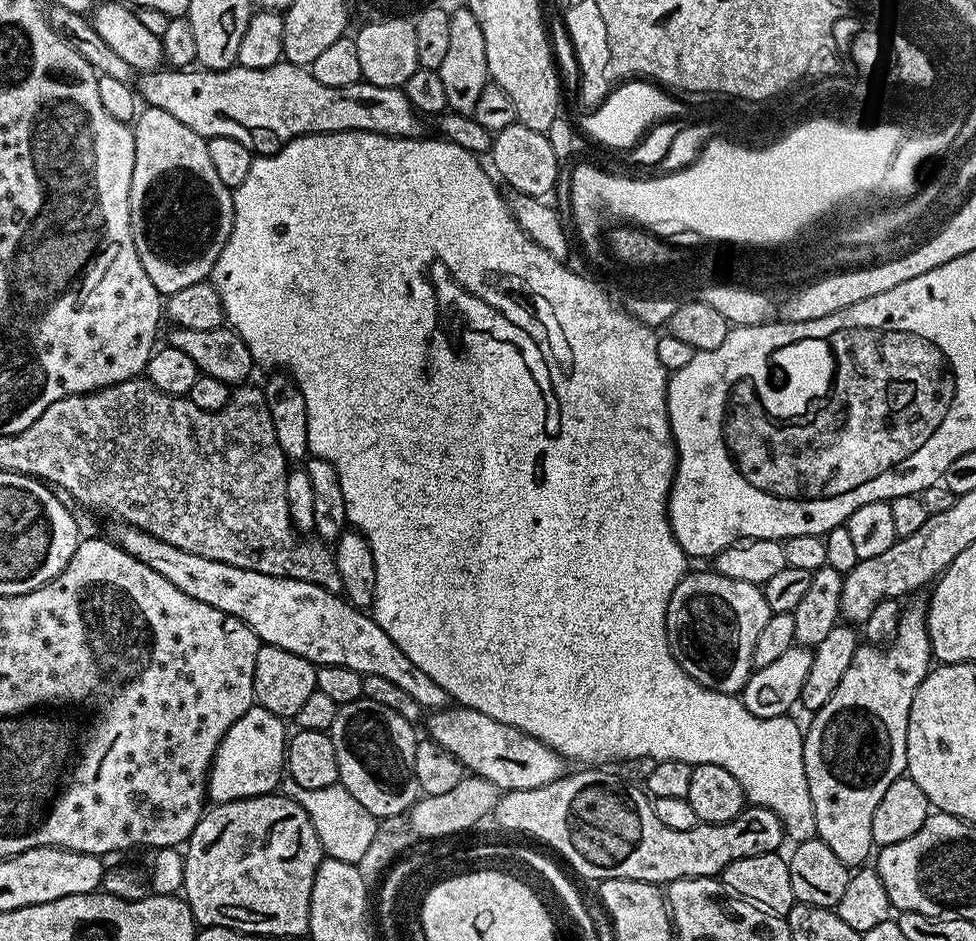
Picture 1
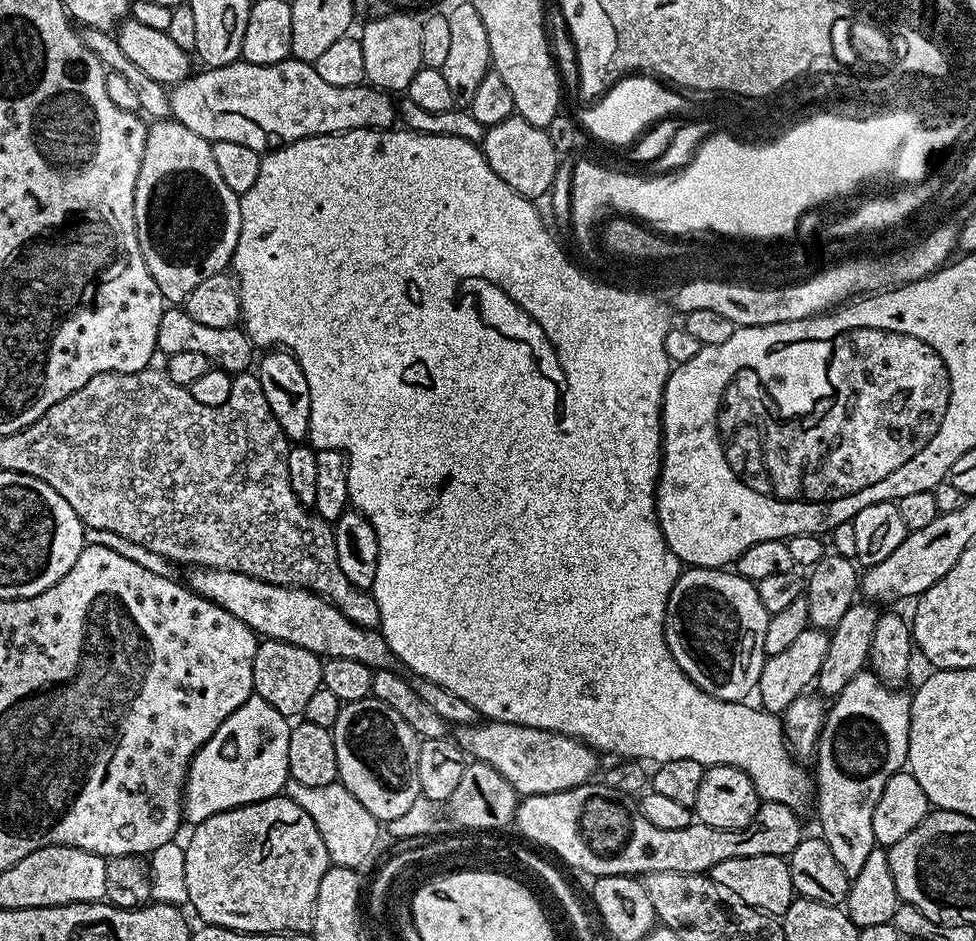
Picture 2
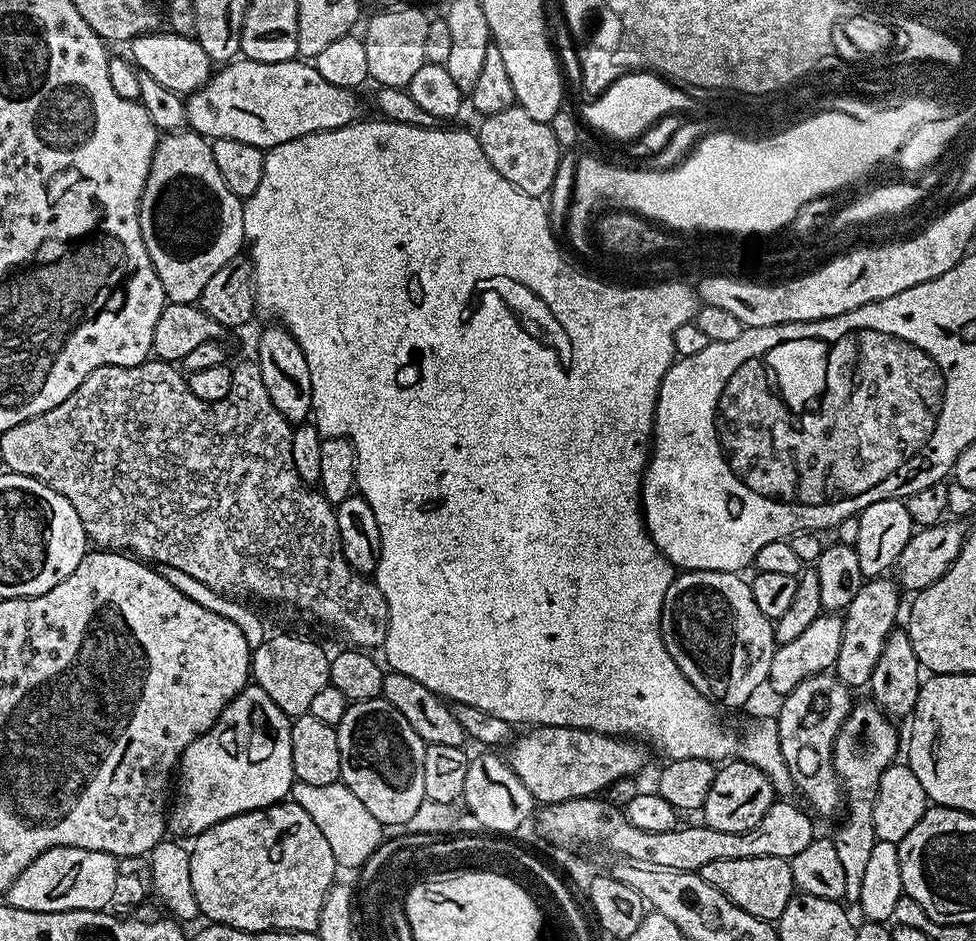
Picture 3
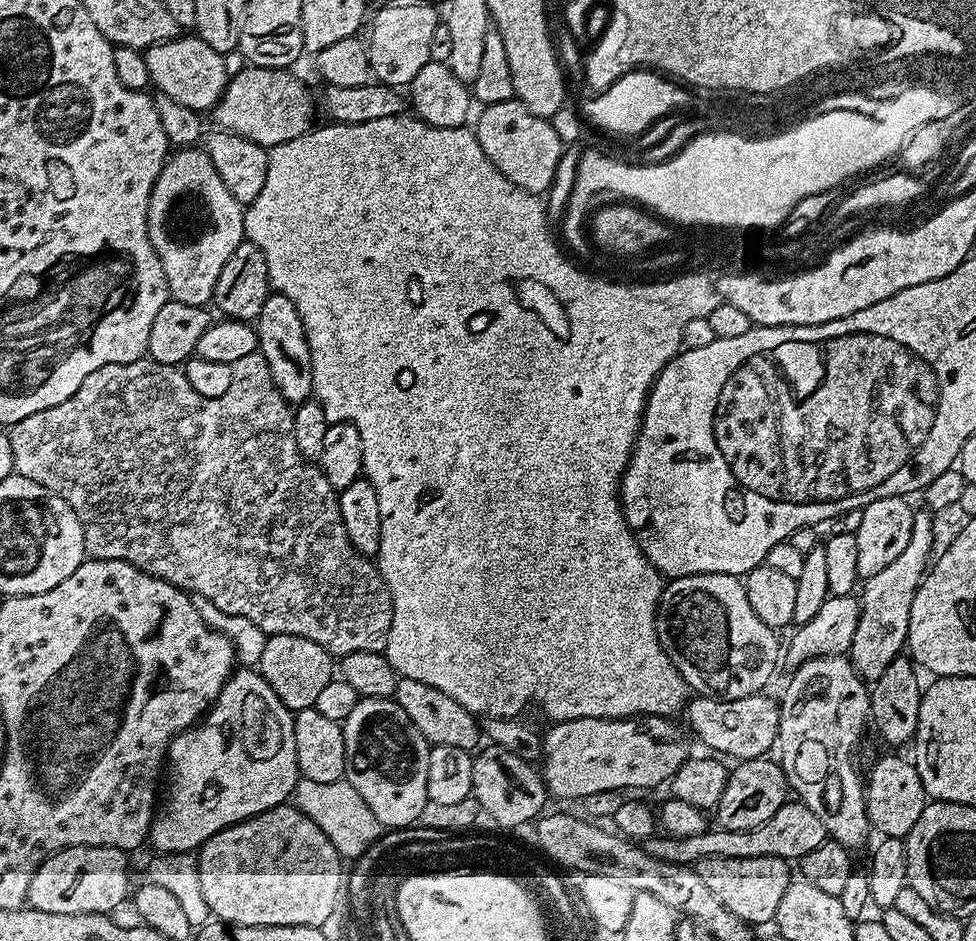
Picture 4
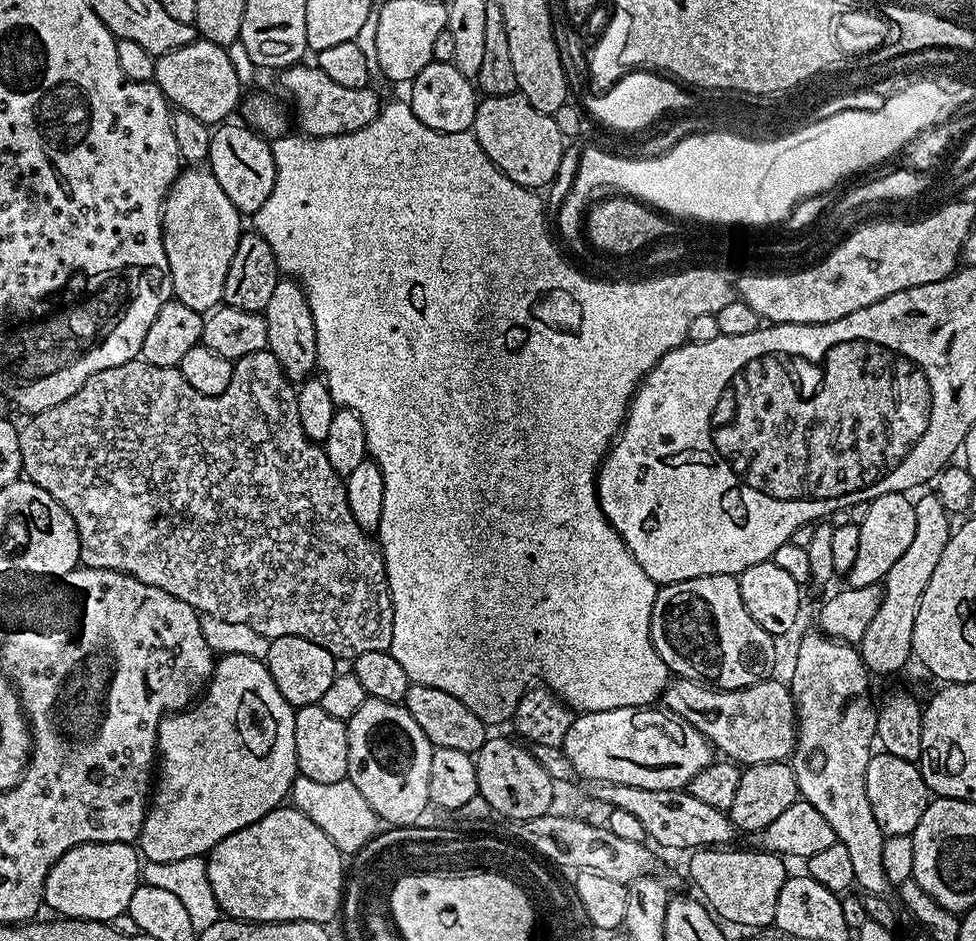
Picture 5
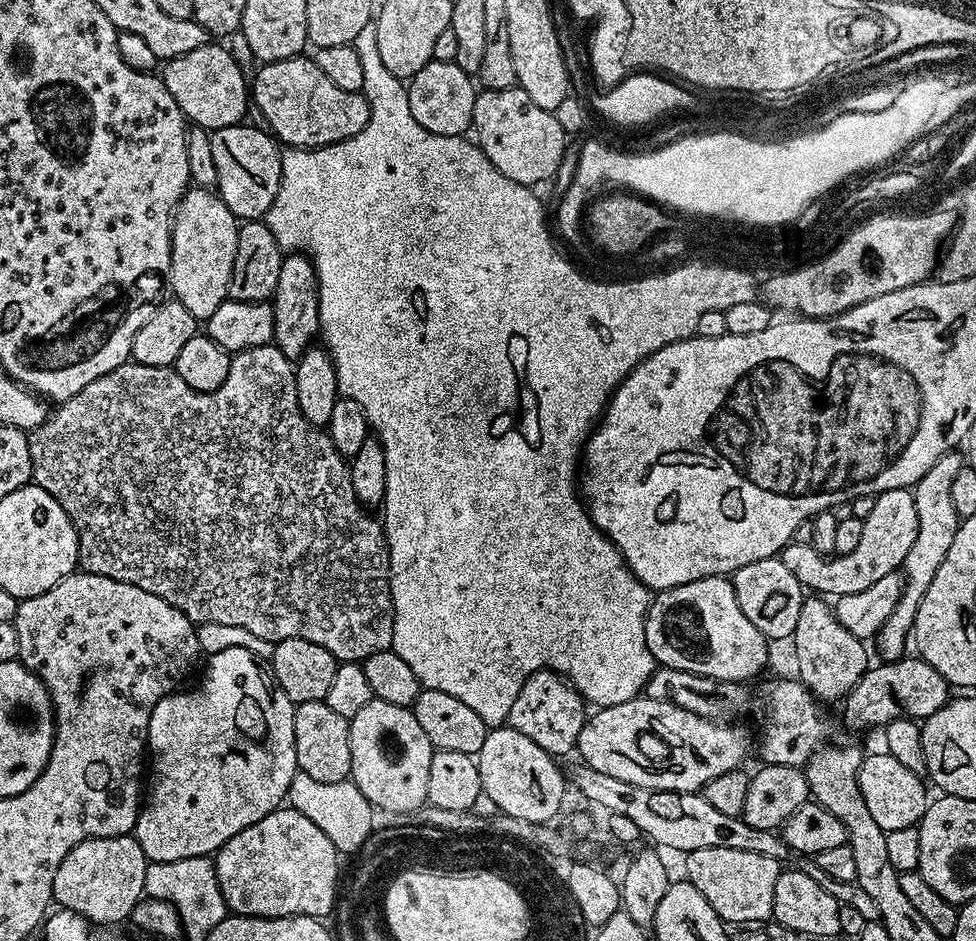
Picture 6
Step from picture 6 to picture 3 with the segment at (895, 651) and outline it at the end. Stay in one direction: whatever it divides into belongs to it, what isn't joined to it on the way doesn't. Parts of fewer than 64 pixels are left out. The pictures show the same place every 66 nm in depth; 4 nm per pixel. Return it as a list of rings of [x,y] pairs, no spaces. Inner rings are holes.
[[[865,579],[862,590],[854,597],[854,602],[842,613],[844,629],[842,630],[842,646],[838,646],[838,658],[834,665],[834,675],[849,690],[864,688],[874,674],[874,666],[882,655],[882,646],[886,646],[886,638],[897,627],[896,615],[900,612],[900,592],[895,579]]]

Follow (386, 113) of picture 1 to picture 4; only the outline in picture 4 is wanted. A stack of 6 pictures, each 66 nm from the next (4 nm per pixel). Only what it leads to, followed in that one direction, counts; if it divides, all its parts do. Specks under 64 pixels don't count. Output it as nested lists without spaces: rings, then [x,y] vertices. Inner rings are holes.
[[[244,66],[229,79],[224,96],[216,103],[214,115],[221,129],[233,132],[263,148],[273,148],[306,134],[314,124],[312,115],[318,104],[312,101],[312,92],[287,68],[253,68]]]

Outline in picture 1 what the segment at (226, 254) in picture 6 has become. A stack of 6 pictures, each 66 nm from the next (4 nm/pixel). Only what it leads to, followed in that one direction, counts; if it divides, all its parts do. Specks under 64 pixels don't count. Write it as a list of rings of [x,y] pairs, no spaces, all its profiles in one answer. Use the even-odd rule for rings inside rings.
[[[145,107],[137,115],[132,128],[134,134],[134,174],[130,178],[130,230],[134,234],[134,250],[138,250],[138,258],[142,262],[142,270],[150,282],[165,297],[173,296],[178,290],[186,290],[186,286],[205,283],[211,277],[214,262],[218,262],[218,254],[222,254],[222,246],[230,238],[230,230],[234,226],[234,202],[232,201],[233,189],[222,186],[218,174],[214,171],[214,165],[210,162],[210,150],[205,137],[198,135],[190,126],[182,126],[174,114],[166,114],[166,110]]]

